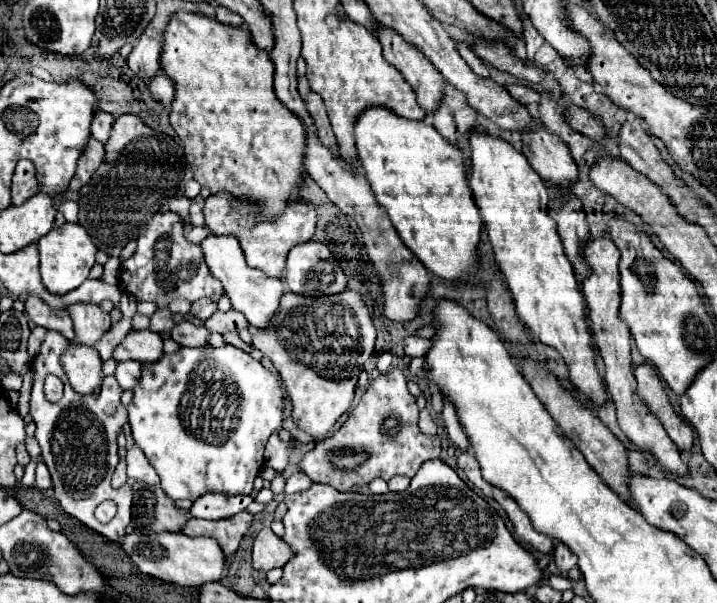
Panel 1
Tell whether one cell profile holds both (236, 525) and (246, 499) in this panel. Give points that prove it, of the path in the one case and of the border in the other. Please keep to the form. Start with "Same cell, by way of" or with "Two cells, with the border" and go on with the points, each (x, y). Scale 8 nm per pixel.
Two cells, with the border (192, 517), (207, 520), (220, 520), (226, 517), (234, 516), (235, 514), (238, 514), (239, 512), (242, 512), (243, 510), (247, 509)

